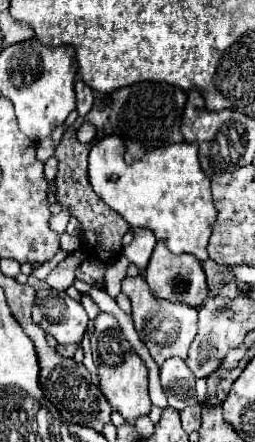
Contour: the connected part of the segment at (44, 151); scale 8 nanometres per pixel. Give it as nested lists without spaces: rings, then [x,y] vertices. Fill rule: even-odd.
[[[52,137],[42,139],[42,141],[38,143],[38,159],[40,159],[40,161],[50,159],[50,157],[54,155],[54,149],[56,149],[56,145],[54,145],[54,139],[52,139]]]

